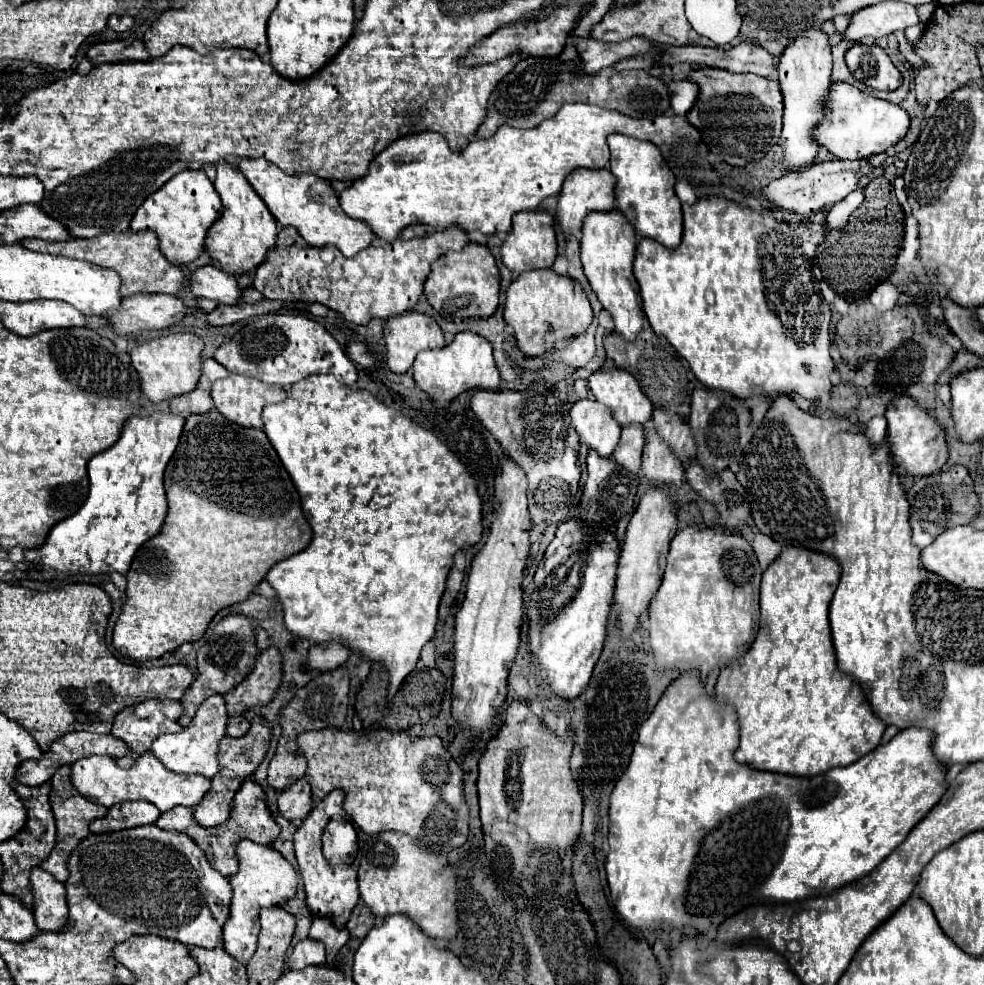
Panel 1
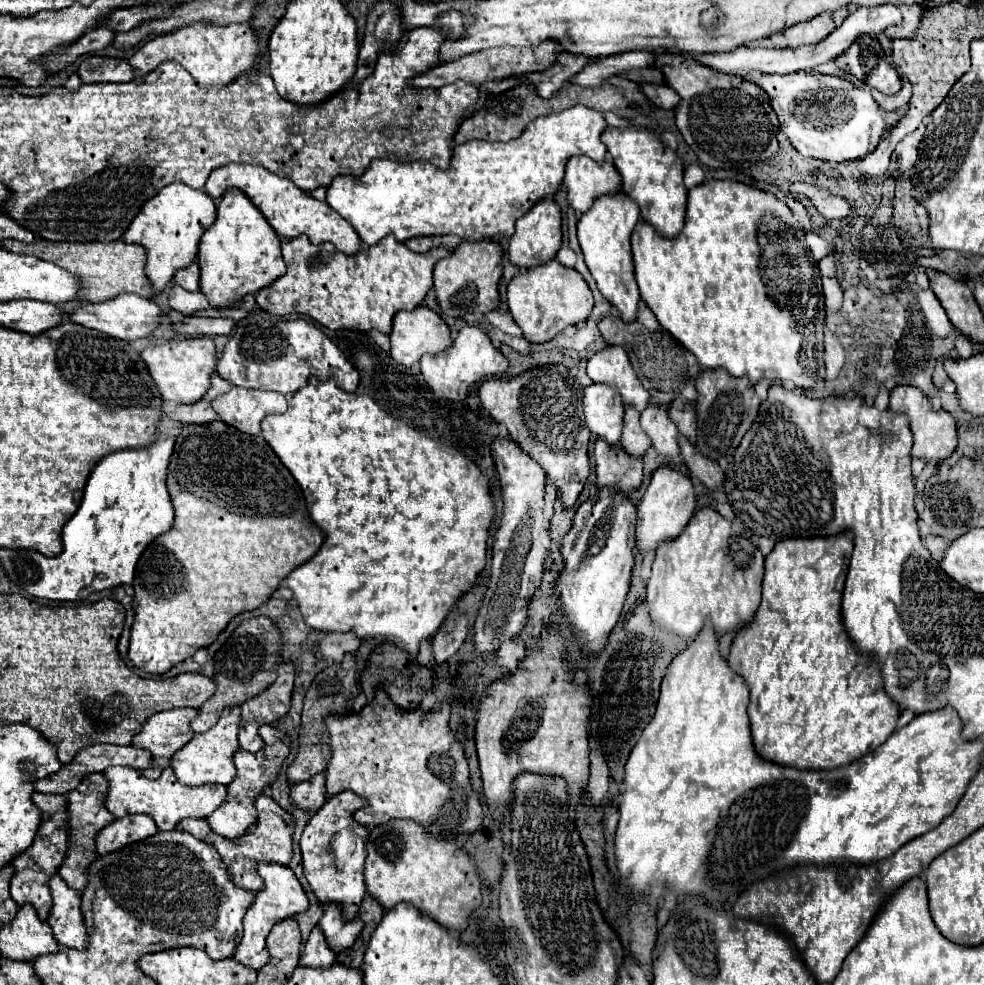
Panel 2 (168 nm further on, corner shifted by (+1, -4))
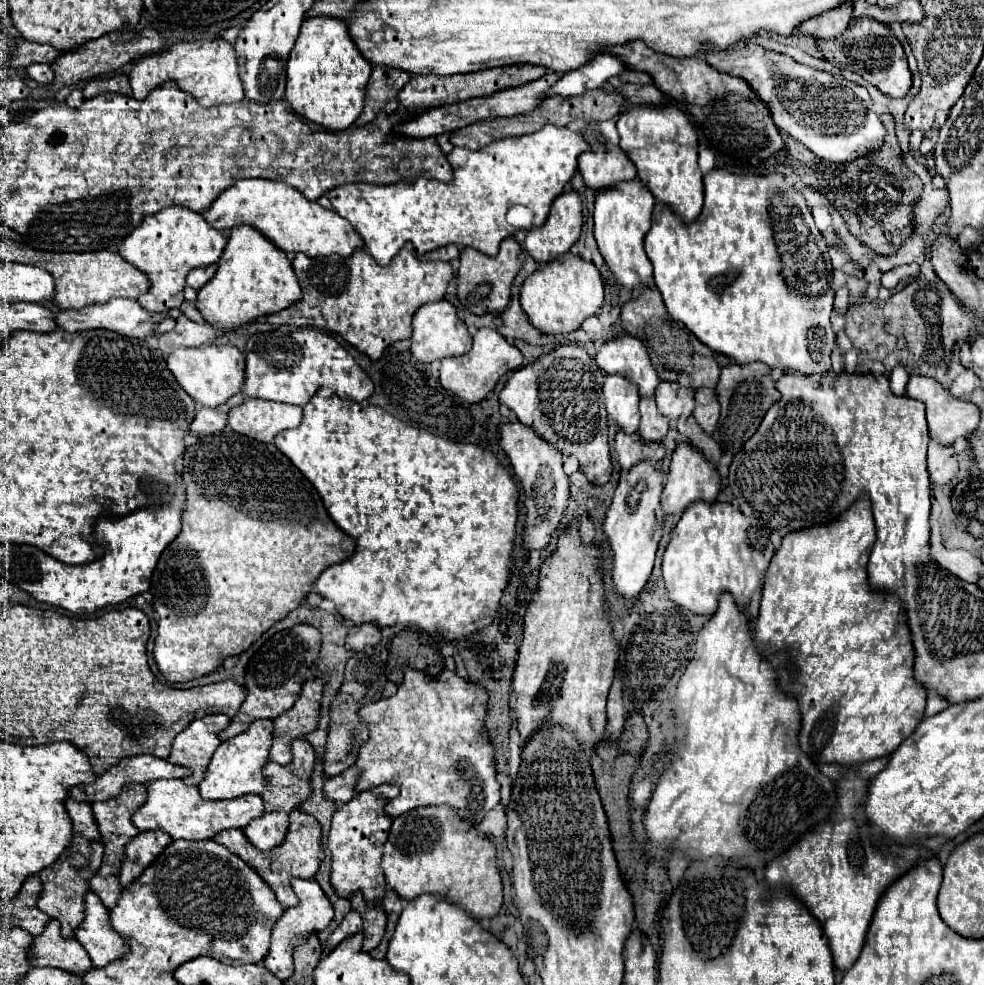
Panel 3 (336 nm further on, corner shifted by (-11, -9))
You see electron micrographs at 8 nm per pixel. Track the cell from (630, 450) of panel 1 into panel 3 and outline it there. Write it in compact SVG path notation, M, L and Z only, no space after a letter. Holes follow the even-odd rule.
M641 399L639 405L641 411L641 425L639 425L639 437L645 443L661 443L663 437L669 431L669 421L657 413L653 399Z

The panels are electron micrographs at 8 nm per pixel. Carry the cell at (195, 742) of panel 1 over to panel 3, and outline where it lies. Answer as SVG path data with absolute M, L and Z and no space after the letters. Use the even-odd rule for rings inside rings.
M259 719L253 721L249 725L247 731L223 741L205 771L203 781L199 783L199 793L203 799L233 799L233 797L241 797L245 793L255 793L261 795L265 791L265 779L261 775L261 767L269 761L269 745L271 745L271 731L273 731L273 723L269 719Z

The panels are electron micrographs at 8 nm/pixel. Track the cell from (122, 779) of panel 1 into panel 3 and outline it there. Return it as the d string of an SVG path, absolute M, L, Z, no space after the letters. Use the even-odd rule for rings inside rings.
M155 779L147 785L147 801L133 813L131 823L139 831L161 829L173 839L211 839L223 829L241 829L251 819L263 813L263 801L259 795L241 795L223 801L205 801L199 797L195 785L185 785L181 779Z

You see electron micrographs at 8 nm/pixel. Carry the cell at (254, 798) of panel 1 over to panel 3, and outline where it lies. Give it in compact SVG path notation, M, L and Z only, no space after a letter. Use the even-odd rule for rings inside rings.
M293 809L289 813L289 829L285 835L285 841L281 845L277 845L275 849L269 851L259 851L253 845L249 845L249 841L245 841L245 835L241 833L241 829L227 829L223 833L217 833L213 837L213 841L225 845L231 853L235 853L237 857L241 857L249 867L253 867L261 879L265 879L265 883L273 889L277 901L283 907L293 907L297 905L297 897L289 885L291 877L301 877L301 879L311 879L317 873L317 867L323 859L323 851L321 851L321 825L317 823L315 817Z

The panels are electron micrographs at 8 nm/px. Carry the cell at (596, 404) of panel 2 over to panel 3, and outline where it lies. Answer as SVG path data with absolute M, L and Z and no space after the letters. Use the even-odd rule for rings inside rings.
M605 377L603 385L609 421L625 433L637 433L639 427L639 393L631 381L623 377Z

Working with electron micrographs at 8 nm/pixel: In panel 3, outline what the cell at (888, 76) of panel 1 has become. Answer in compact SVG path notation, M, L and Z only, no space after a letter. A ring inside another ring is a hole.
M851 21L841 39L817 41L817 47L823 47L825 59L829 59L833 65L859 73L865 81L869 81L889 97L905 97L911 89L911 71L907 67L903 47L891 33L891 29L879 21L867 21L865 25Z

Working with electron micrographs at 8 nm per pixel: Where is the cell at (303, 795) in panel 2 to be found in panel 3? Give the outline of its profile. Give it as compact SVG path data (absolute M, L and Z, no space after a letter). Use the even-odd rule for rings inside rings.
M347 769L345 773L337 775L337 777L331 777L325 781L323 785L323 797L341 805L341 803L347 803L355 791L353 791L353 785L357 781L357 769Z

